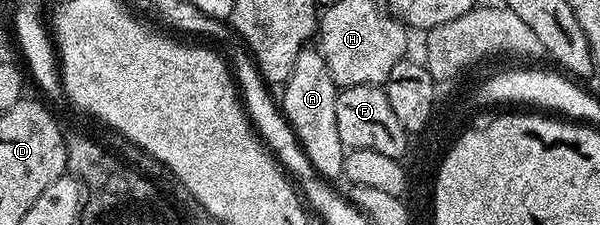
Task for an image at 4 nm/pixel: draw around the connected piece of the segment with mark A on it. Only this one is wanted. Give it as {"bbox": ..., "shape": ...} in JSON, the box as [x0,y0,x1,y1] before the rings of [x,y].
{"bbox":[280,48,346,179],"shape":[[[304,48],[299,52],[289,77],[285,79],[280,90],[281,112],[291,124],[307,160],[322,178],[340,179],[346,148],[339,140],[339,134],[335,129],[335,100],[339,87],[327,72],[326,64],[321,59],[320,49]]]}

